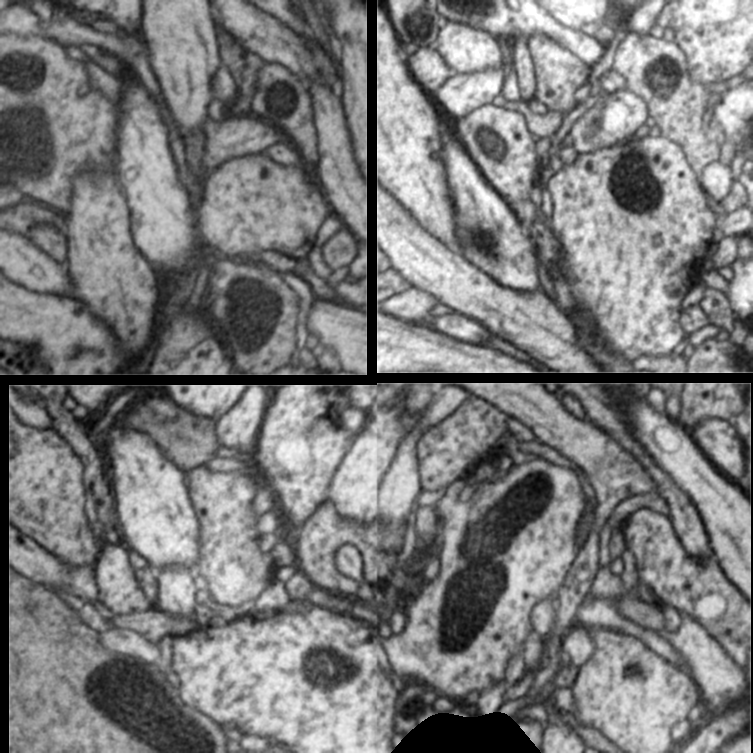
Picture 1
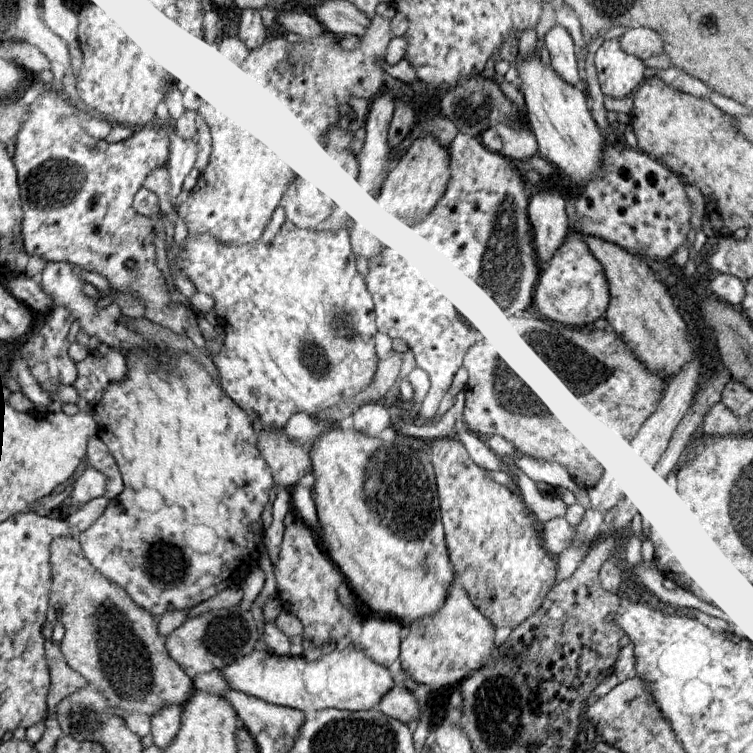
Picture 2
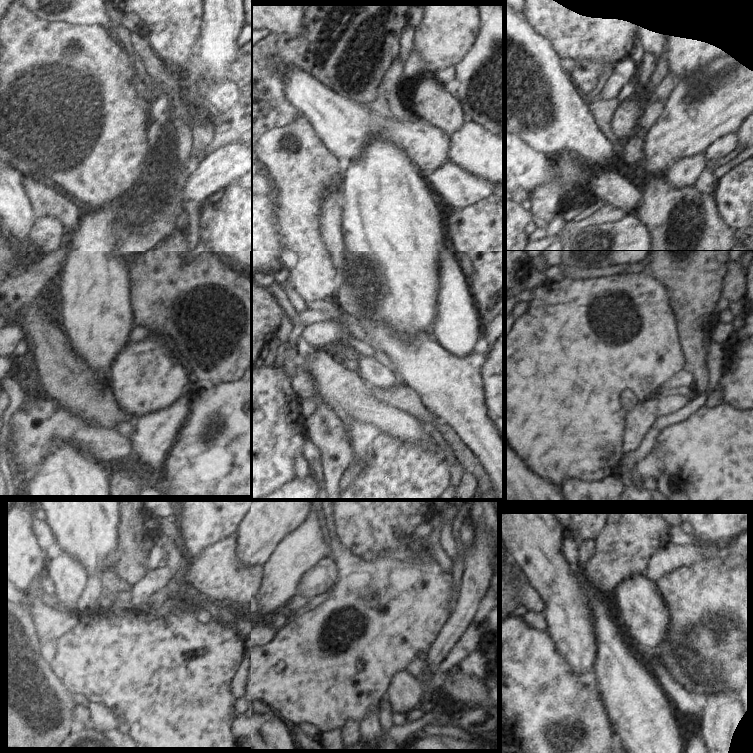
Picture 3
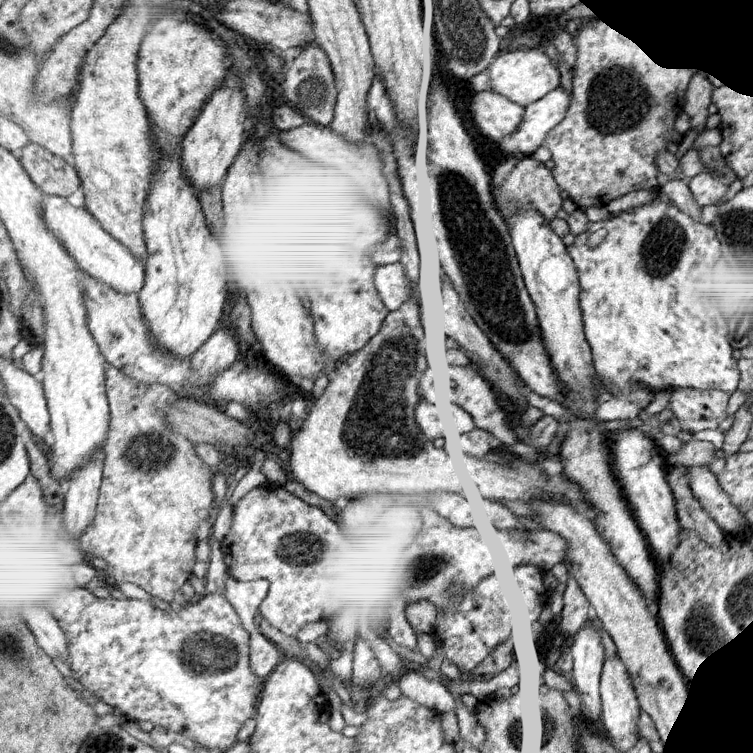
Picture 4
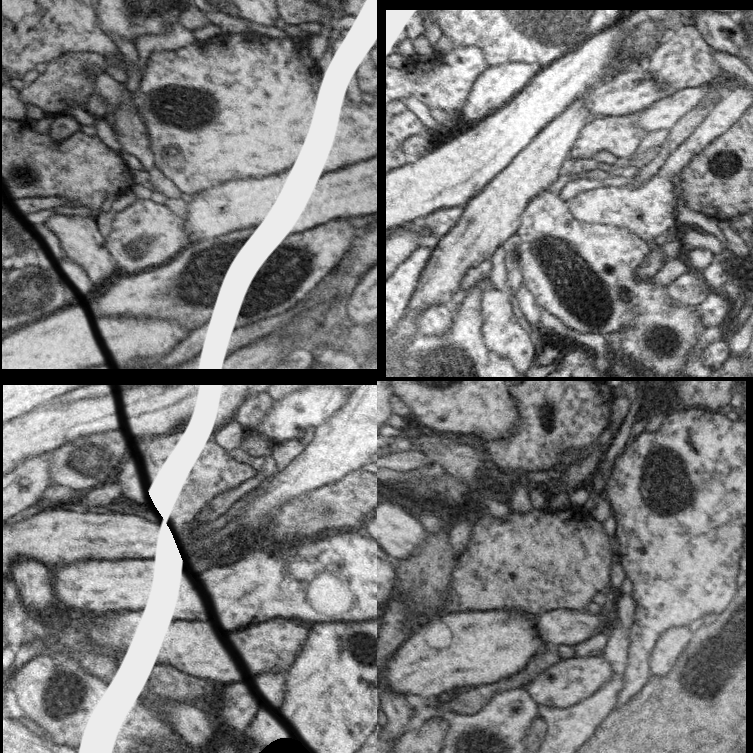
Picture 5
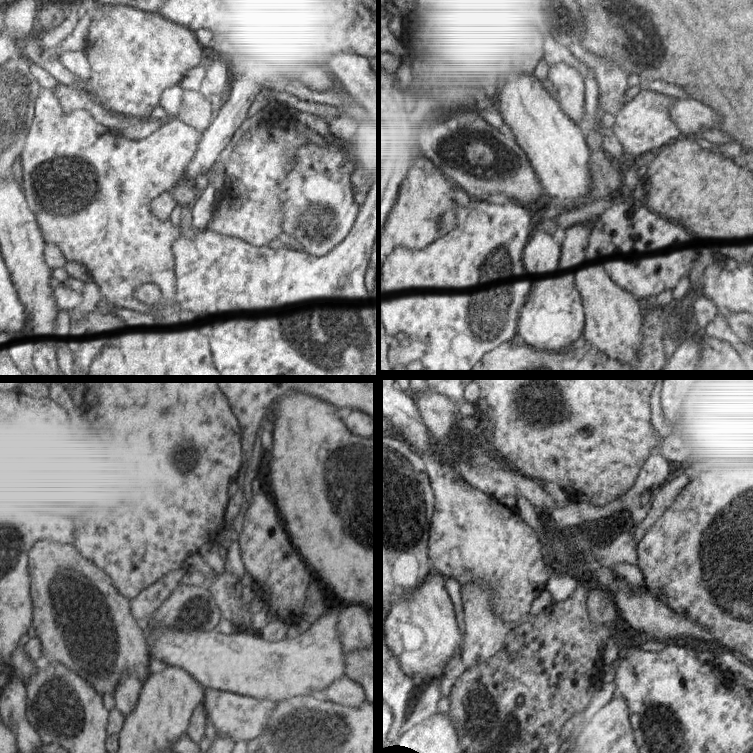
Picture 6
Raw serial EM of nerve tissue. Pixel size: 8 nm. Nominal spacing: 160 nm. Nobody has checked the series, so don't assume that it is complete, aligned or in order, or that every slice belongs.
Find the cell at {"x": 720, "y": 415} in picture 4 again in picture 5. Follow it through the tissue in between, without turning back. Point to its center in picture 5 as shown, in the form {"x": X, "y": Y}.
{"x": 443, "y": 86}

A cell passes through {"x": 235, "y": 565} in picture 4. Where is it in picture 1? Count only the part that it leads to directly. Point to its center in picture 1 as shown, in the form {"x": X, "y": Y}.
{"x": 327, "y": 529}

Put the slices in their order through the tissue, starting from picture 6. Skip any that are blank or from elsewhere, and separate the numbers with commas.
6, 2, 3, 1, 5, 4

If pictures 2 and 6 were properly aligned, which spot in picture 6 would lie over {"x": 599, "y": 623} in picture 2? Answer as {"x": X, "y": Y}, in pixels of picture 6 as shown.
{"x": 583, "y": 643}

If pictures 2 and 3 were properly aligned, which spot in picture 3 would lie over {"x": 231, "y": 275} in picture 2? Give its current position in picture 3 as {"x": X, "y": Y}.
{"x": 410, "y": 546}

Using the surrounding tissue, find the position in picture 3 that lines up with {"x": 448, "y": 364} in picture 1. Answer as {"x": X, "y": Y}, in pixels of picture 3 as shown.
{"x": 384, "y": 426}

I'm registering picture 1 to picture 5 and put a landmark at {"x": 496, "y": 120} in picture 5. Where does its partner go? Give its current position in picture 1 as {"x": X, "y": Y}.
{"x": 677, "y": 436}

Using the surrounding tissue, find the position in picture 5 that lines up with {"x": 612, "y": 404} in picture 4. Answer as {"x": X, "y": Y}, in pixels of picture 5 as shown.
{"x": 370, "y": 145}

